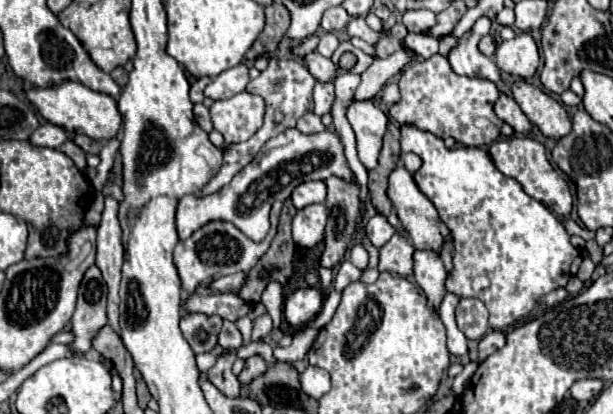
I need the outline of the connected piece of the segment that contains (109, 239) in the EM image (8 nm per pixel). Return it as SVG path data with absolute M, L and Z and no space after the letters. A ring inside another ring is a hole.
M106 198L102 220L98 226L98 238L96 238L96 246L98 246L96 266L100 268L104 282L108 286L108 326L119 334L120 268L124 262L124 248L120 242L122 230L116 212L118 212L118 202L114 198Z

